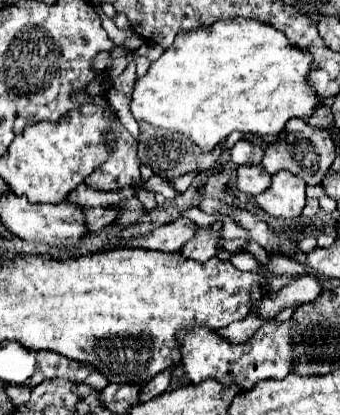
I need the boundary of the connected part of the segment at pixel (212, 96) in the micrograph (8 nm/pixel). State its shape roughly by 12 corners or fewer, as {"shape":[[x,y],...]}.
{"shape":[[239,17],[179,33],[131,111],[211,151],[321,105],[311,53]]}

